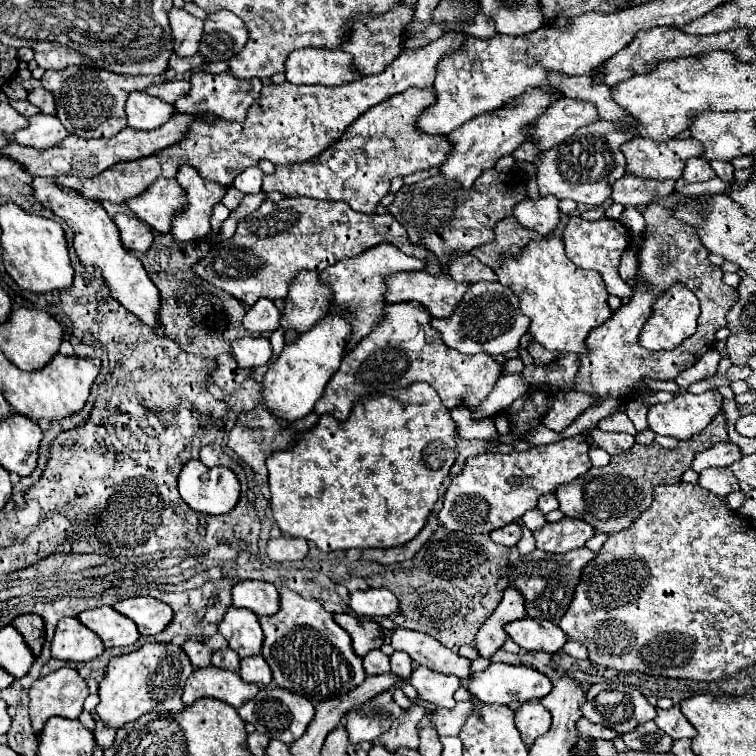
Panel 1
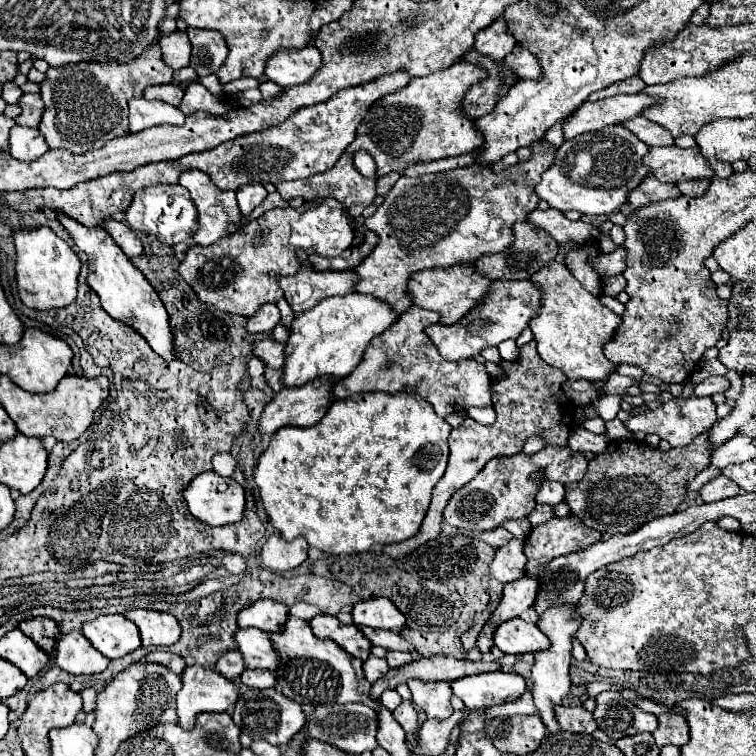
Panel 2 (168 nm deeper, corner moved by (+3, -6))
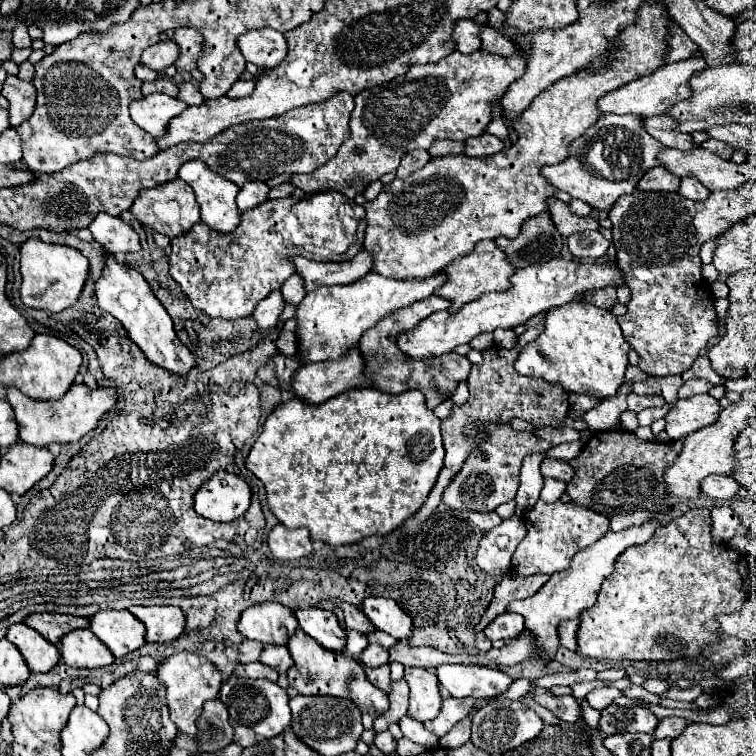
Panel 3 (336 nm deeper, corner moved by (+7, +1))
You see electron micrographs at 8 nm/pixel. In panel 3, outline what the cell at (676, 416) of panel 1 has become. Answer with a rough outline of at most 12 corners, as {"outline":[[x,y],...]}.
{"outline":[[709,393],[679,399],[669,411],[673,441],[711,425],[721,405]]}

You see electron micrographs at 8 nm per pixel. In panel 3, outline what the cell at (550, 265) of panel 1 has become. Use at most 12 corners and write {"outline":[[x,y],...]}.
{"outline":[[575,299],[547,313],[515,369],[607,399],[629,349],[615,315]]}

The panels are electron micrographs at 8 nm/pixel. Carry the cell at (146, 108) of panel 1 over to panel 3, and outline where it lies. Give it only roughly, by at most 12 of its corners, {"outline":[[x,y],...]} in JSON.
{"outline":[[165,93],[131,103],[131,119],[161,139],[187,103]]}

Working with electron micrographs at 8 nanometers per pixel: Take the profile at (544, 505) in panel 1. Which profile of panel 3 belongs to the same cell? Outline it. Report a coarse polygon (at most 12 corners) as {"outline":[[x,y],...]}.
{"outline":[[545,459],[543,477],[571,481],[575,471],[569,463]]}

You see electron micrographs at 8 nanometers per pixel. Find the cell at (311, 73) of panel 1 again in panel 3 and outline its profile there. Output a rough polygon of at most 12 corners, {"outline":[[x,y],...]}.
{"outline":[[247,31],[237,39],[245,61],[277,67],[287,55],[283,33]]}

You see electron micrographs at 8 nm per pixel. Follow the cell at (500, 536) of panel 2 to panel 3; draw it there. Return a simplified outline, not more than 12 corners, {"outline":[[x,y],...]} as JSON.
{"outline":[[469,511],[469,519],[481,529],[489,531],[501,523],[493,513]]}

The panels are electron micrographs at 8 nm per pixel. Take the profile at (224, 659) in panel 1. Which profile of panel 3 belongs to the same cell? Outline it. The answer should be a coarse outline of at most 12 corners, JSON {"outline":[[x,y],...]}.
{"outline":[[245,639],[239,647],[241,663],[259,661],[263,645]]}

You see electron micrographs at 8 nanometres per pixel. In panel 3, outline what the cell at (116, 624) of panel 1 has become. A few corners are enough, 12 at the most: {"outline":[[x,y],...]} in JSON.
{"outline":[[99,611],[91,631],[119,659],[145,645],[129,611]]}

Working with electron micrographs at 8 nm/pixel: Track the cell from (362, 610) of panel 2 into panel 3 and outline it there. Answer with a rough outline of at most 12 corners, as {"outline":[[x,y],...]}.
{"outline":[[367,597],[361,609],[377,629],[411,637],[413,621],[393,599]]}

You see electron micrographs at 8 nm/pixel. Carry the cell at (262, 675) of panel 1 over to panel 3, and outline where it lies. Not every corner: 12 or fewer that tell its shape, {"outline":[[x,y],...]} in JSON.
{"outline":[[239,663],[239,677],[265,677],[277,681],[277,671],[259,663]]}

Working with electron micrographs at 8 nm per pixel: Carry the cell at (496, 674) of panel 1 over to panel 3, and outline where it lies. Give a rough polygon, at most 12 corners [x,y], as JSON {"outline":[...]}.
{"outline":[[439,665],[439,683],[455,699],[491,699],[513,679],[479,665]]}

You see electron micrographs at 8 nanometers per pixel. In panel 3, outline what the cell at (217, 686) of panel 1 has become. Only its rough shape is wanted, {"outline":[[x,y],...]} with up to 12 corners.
{"outline":[[203,655],[161,659],[171,721],[197,735],[203,703],[217,697],[221,673]]}

